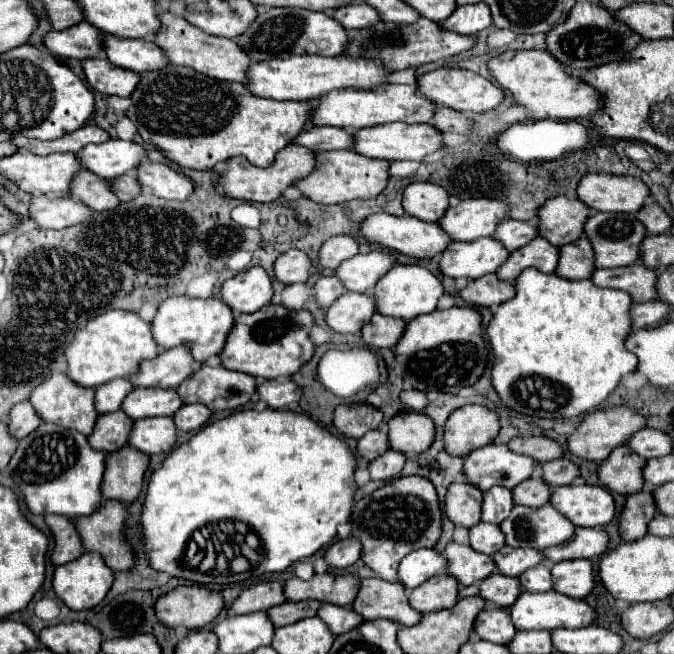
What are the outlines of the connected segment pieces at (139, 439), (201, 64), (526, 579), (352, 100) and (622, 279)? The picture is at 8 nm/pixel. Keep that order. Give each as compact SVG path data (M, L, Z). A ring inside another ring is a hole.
M150 417L134 421L128 445L146 453L168 453L176 441L176 425L172 417Z
M162 13L160 19L162 19L162 29L158 31L154 43L166 51L166 55L172 63L192 67L194 71L208 75L212 79L244 83L244 71L248 71L252 59L248 59L248 55L244 55L244 49L240 49L236 41L208 35L208 33L192 27L184 17L178 17L178 15L174 17L172 13Z
M540 563L540 567L530 567L518 579L520 579L520 585L524 591L548 591L548 589L552 589L550 567L546 563Z
M386 85L376 87L372 91L330 91L328 95L322 95L314 113L312 123L314 125L332 125L332 127L346 127L352 131L374 127L382 123L392 121L404 121L404 123L432 123L436 113L436 105L428 103L424 95L418 95L416 85Z
M626 265L620 269L594 269L590 277L598 287L622 289L630 293L634 303L644 303L656 299L656 271L646 269L644 265Z

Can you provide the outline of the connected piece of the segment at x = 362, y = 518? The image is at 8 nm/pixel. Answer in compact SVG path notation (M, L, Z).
M398 477L372 495L362 497L350 515L352 537L362 543L362 561L380 579L398 581L396 569L404 555L434 547L442 531L442 513L434 485L424 477Z

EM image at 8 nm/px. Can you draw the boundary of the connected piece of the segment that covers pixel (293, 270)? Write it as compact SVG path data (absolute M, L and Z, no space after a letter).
M298 249L282 253L274 263L274 277L280 283L304 283L310 277L310 259Z

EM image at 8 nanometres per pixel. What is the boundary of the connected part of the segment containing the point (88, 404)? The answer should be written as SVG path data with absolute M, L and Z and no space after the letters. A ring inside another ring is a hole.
M56 373L52 375L48 381L40 383L40 387L36 387L28 399L36 411L36 415L40 415L42 421L48 421L48 423L56 423L60 427L66 427L66 429L74 429L74 431L80 431L82 435L90 435L92 433L92 427L94 427L94 421L98 417L96 409L94 409L94 389L86 389L86 387L80 387L76 383L72 383L66 375L62 373Z

